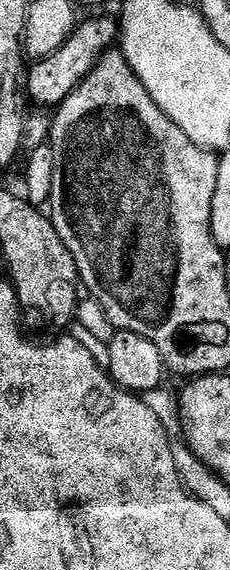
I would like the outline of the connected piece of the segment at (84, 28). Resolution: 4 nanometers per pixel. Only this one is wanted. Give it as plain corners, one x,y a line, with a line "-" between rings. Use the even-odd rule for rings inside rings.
89,19
78,22
73,28
69,40
55,53
51,53
46,59
38,59
32,64
33,68
27,71
27,95
34,99
41,107
56,109
61,106
63,100
77,88
91,73
94,63
101,58
102,54
114,46
115,36
119,27
116,22
109,19

